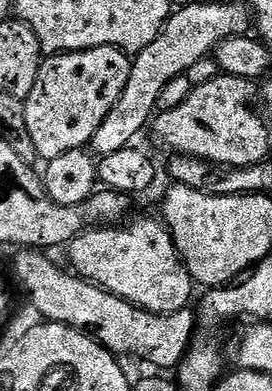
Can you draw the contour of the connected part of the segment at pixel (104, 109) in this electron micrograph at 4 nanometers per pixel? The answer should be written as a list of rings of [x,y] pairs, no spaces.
[[[116,47],[64,51],[61,55],[44,58],[37,73],[37,85],[33,85],[33,93],[29,93],[23,105],[25,125],[29,125],[29,137],[33,137],[33,149],[40,160],[56,159],[61,157],[61,153],[84,149],[90,144],[93,133],[97,133],[105,117],[109,117],[109,109],[113,109],[121,93],[125,93],[125,85],[129,85],[131,64],[128,52],[119,51]]]

